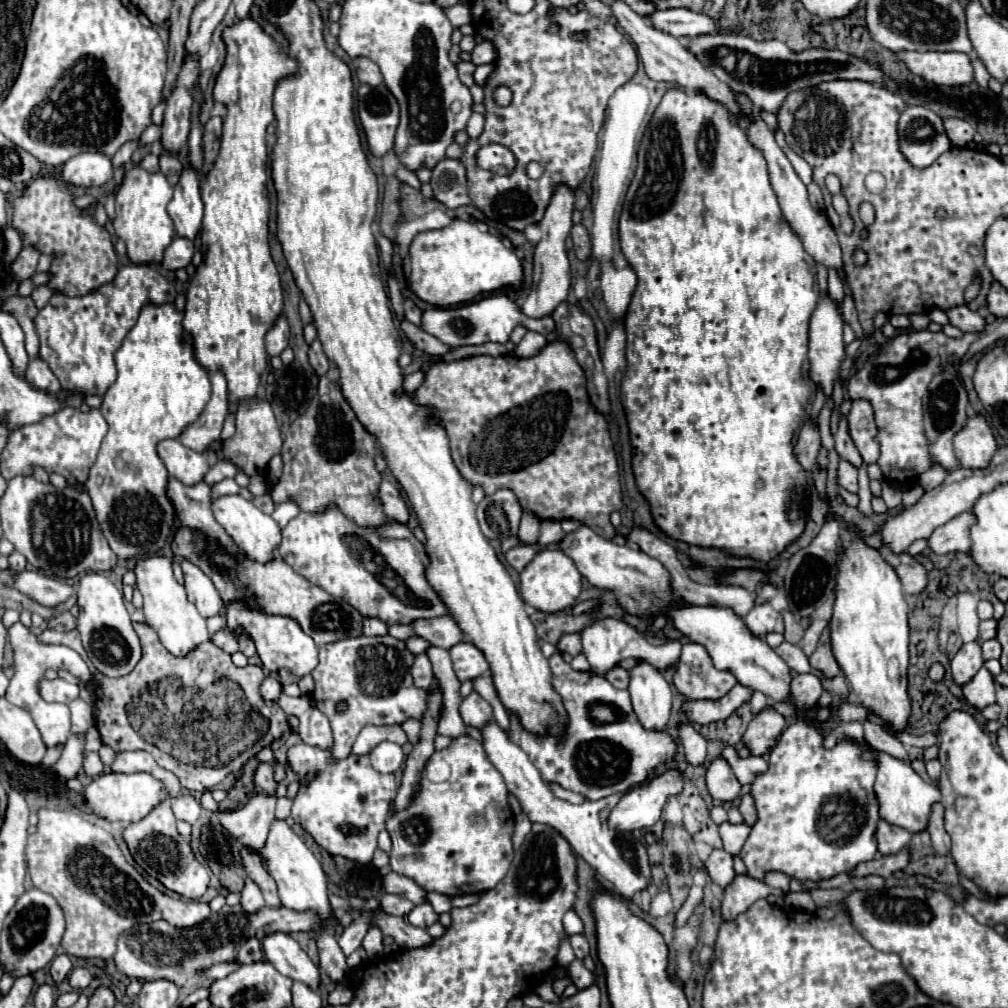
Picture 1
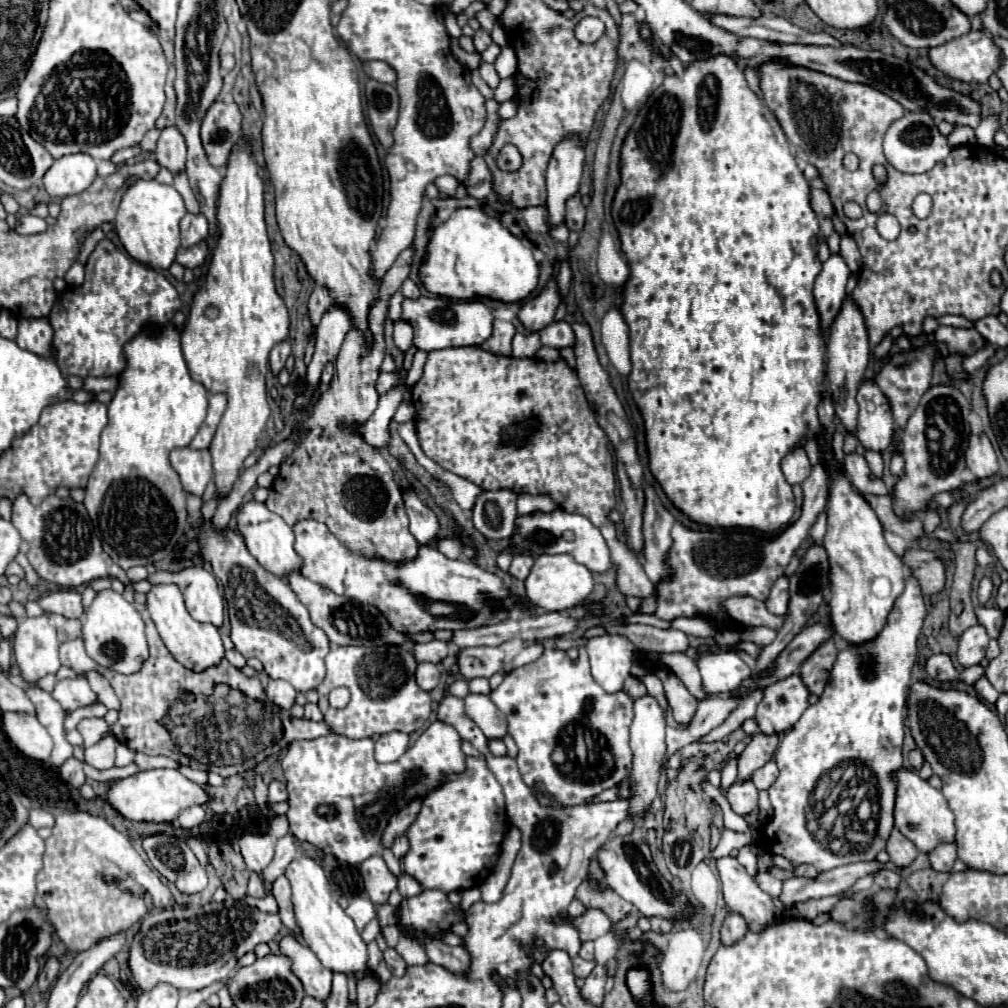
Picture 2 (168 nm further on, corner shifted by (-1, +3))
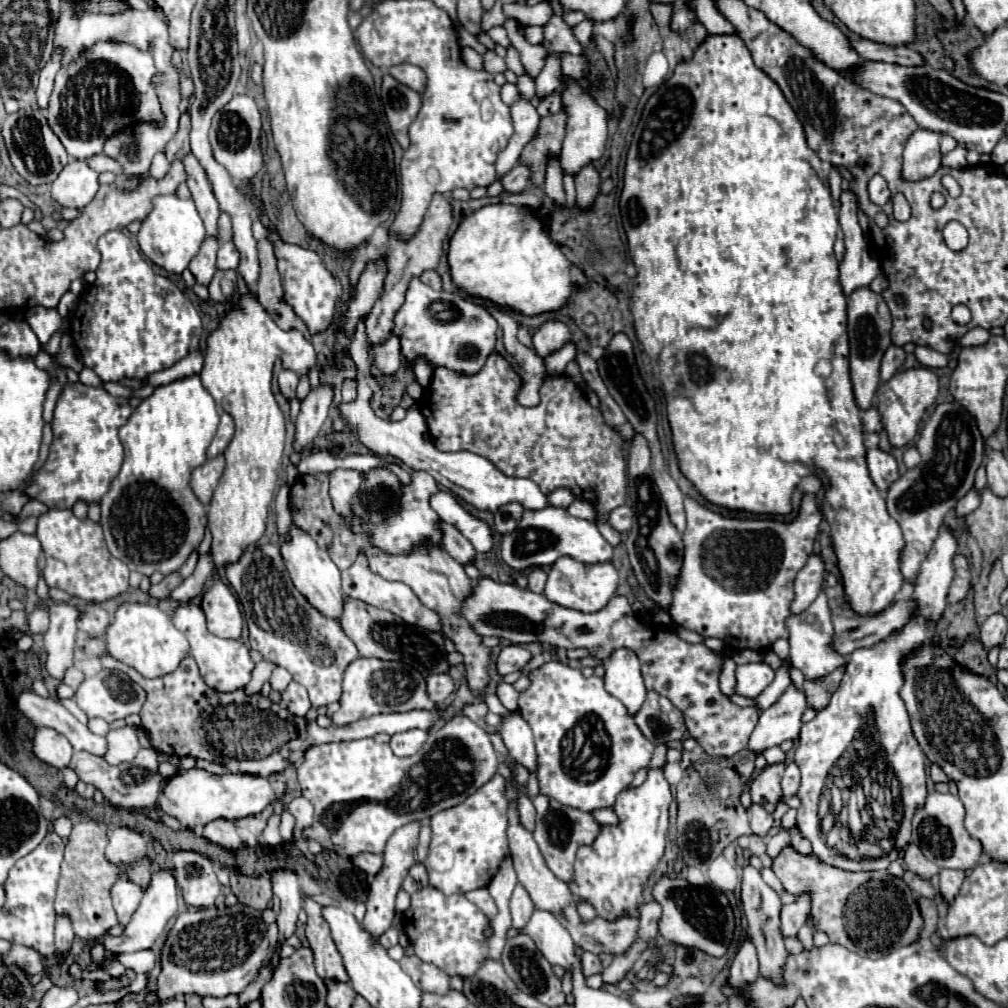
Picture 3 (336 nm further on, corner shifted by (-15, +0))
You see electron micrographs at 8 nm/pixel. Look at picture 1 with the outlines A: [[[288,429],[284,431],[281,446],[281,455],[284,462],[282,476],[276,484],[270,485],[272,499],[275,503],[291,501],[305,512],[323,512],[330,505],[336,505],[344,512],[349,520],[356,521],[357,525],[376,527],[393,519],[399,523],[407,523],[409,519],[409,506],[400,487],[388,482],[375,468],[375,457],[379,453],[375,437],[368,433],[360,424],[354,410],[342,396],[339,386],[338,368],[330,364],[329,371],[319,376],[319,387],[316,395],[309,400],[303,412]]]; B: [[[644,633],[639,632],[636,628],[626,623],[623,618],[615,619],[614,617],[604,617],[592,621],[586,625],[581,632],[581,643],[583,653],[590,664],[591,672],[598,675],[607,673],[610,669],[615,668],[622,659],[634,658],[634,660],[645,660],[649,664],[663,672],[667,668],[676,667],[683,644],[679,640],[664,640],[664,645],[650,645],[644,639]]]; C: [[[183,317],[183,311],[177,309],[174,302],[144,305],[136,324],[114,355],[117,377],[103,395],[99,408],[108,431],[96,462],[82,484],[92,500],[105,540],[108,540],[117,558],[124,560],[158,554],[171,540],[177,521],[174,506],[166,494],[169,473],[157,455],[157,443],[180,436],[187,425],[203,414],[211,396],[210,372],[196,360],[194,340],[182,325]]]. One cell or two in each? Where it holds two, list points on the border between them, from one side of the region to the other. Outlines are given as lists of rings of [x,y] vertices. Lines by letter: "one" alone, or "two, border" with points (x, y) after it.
A: two, border (383, 477), (378, 484), (378, 499), (383, 514), (387, 518)
B: one
C: one

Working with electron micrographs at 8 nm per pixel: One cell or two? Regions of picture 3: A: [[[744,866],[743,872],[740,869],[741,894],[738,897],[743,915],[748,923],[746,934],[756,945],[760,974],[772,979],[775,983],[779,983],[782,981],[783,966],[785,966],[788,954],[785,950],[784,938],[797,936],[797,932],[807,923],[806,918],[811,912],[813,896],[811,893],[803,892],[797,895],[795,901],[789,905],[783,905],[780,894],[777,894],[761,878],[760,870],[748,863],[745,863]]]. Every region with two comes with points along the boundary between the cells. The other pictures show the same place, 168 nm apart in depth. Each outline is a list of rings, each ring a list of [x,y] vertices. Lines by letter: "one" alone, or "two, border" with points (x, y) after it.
A: two, border (784, 905), (780, 910), (780, 929), (784, 937)

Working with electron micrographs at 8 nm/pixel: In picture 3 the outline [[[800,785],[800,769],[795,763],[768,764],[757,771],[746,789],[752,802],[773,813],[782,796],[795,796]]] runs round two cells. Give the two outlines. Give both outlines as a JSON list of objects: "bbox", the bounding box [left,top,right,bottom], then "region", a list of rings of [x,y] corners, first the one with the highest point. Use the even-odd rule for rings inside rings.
[{"bbox":[746,762,785,813],"region":[[[784,762],[768,764],[763,770],[755,773],[746,787],[751,794],[752,802],[759,803],[769,813],[773,813],[783,796],[780,781],[785,769]]]},{"bbox":[780,763,800,796],"region":[[[795,763],[786,764],[782,779],[780,781],[780,789],[783,796],[795,796],[800,785],[800,769]]]}]

